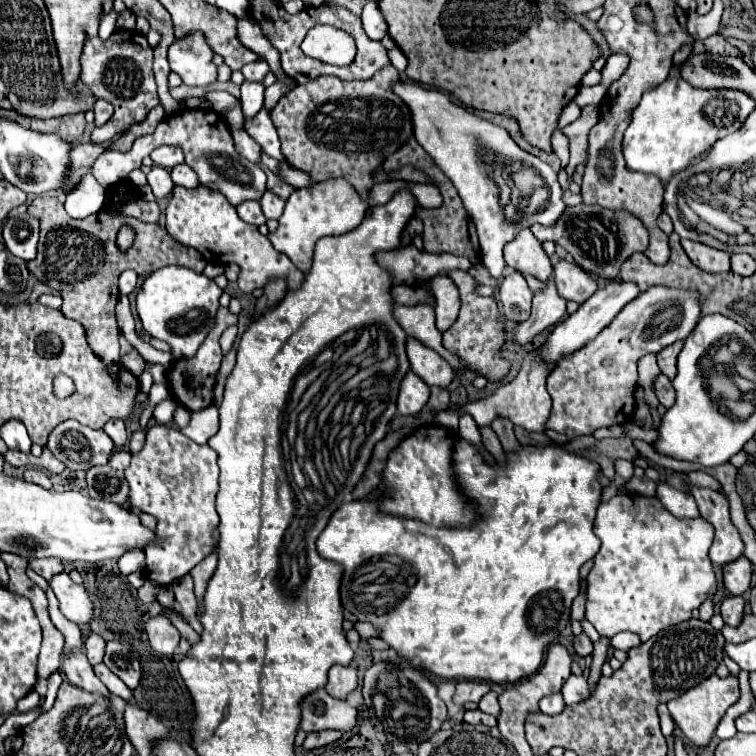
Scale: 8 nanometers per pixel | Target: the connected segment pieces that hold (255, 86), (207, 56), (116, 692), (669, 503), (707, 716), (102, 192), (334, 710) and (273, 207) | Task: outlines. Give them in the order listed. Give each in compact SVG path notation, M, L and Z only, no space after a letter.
M243 82L241 84L241 108L243 116L251 118L263 108L263 90L261 82Z
M199 32L169 46L169 66L189 86L209 86L217 80L217 66L211 58L213 50Z
M97 664L93 666L93 672L97 674L97 678L107 686L107 690L113 694L113 696L119 696L123 700L131 700L133 698L133 692L119 680L119 676L115 676L105 664Z
M661 482L657 486L657 498L663 502L665 508L669 508L671 514L675 514L679 518L697 518L699 516L695 498L685 490L677 490L677 488Z
M715 674L715 676L709 676L707 680L703 680L703 684L695 686L695 688L689 688L679 698L667 702L667 706L669 706L669 712L671 712L677 728L685 734L685 738L689 738L697 746L707 746L707 742L715 734L715 728L717 728L719 720L723 718L727 708L733 706L739 700L739 696L741 696L741 690L739 690L737 676L719 678Z
M83 176L79 188L75 186L73 192L65 200L65 210L71 218L87 218L99 212L107 202L107 190L91 176Z
M319 688L311 696L301 702L303 720L301 728L305 732L321 732L321 730L353 730L359 724L357 708L347 700L335 700L327 694L325 688Z
M269 190L263 194L263 198L261 198L259 202L261 202L261 208L263 208L265 218L275 218L275 220L277 220L277 218L283 214L285 200L279 198L279 196L275 196L275 194L269 192Z

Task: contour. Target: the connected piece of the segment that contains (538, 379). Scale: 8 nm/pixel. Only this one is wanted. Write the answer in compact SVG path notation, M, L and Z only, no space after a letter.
M531 350L525 354L523 364L519 374L509 382L499 386L491 396L477 400L477 402L467 402L459 413L451 413L448 411L440 412L435 417L435 424L441 425L453 431L458 432L459 418L463 414L471 414L473 420L477 422L477 426L487 426L493 422L493 416L505 416L509 418L513 424L523 426L527 432L543 432L545 430L545 422L549 418L549 410L551 410L551 396L545 390L545 380L551 374L553 366L543 362L539 356L539 350Z

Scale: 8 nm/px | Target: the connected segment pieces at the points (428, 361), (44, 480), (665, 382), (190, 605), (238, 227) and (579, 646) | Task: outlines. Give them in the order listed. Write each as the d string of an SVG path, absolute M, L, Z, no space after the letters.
M415 338L407 340L407 356L411 362L411 370L421 380L425 380L425 384L429 384L429 386L447 388L451 384L451 380L455 378L455 372L447 364L447 360L443 360L435 350L427 348L425 344L421 344Z
M27 468L25 470L25 474L23 474L23 478L27 480L27 482L33 482L33 484L39 484L39 486L43 486L43 488L51 488L51 480L47 478L47 474L43 472L43 470L39 470L39 468Z
M663 374L655 380L655 394L657 394L661 406L669 408L671 404L675 404L675 388L671 388L671 380Z
M187 574L181 580L173 584L175 592L174 609L183 615L186 622L198 633L201 634L201 622L197 618L197 598L193 594L193 578Z
M175 186L171 200L165 208L165 220L167 220L169 234L175 236L177 242L199 250L207 262L213 262L213 264L235 262L241 268L239 288L243 292L263 288L267 284L267 280L275 278L275 276L287 278L289 290L299 288L303 282L303 272L299 272L285 254L277 252L269 244L269 238L257 230L257 226L245 224L237 216L235 206L231 206L227 202L227 198L217 190L211 190L205 186L187 190L187 188Z
M579 634L579 636L575 636L575 640L573 640L573 648L575 648L575 654L577 656L589 656L589 648L593 646L593 642L585 636L585 634Z

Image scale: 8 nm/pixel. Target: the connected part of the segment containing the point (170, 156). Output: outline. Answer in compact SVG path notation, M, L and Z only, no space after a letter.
M161 146L161 148L155 148L155 150L151 152L151 160L153 160L157 166L173 168L173 166L177 166L177 164L183 164L183 162L185 162L185 156L183 156L183 150L181 150L181 148Z

